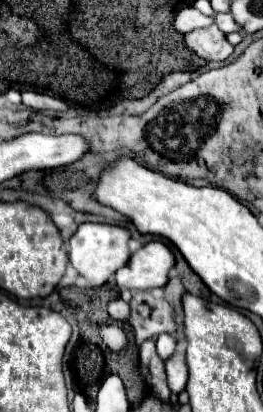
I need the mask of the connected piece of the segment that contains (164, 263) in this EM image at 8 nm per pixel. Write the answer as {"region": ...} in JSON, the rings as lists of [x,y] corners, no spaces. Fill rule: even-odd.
{"region":[[[149,241],[137,249],[129,263],[115,273],[115,281],[125,289],[153,289],[167,283],[167,273],[175,265],[171,249],[161,241]]]}

